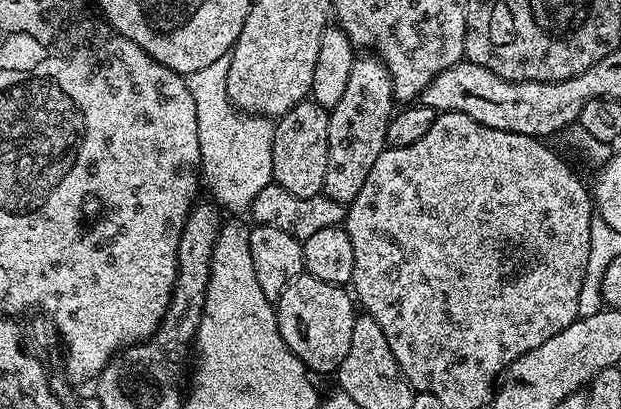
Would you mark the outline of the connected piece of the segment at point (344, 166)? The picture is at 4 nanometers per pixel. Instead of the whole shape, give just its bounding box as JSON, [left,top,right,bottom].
[321,55,395,206]

